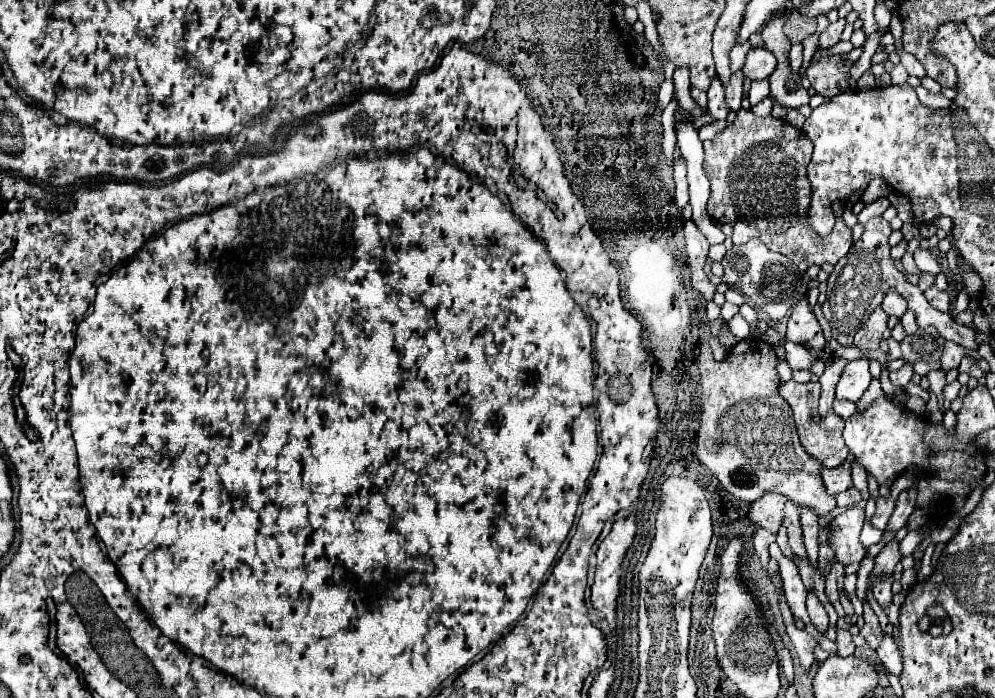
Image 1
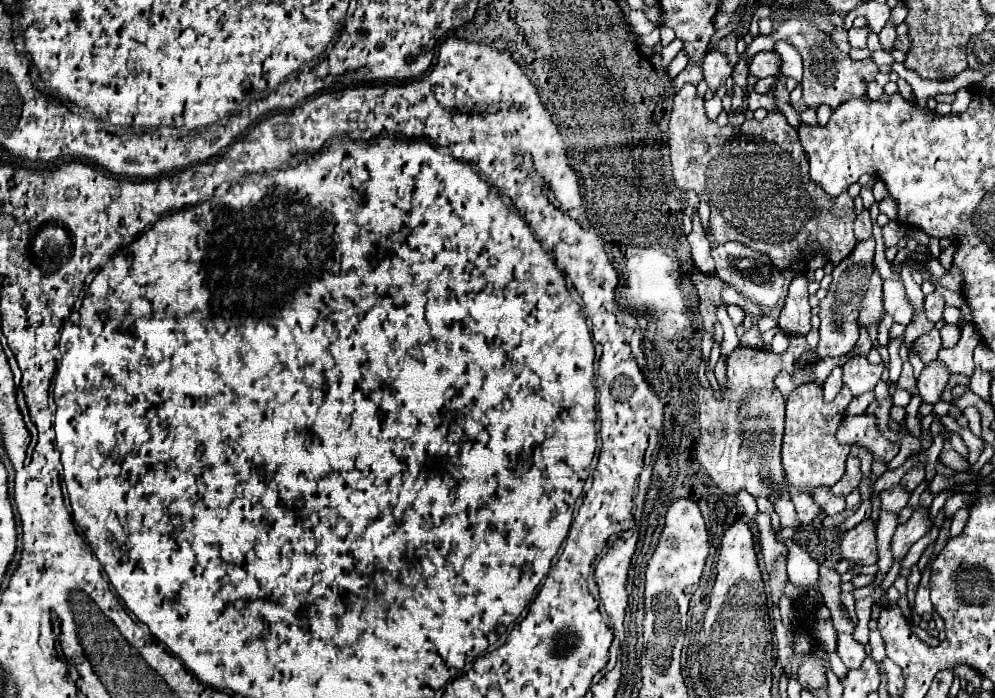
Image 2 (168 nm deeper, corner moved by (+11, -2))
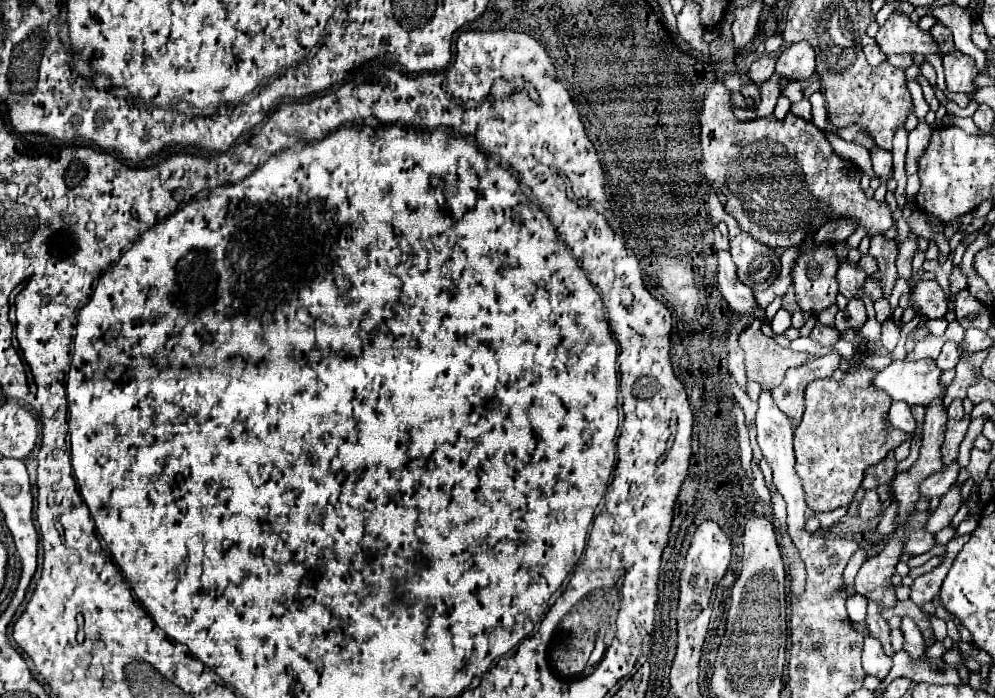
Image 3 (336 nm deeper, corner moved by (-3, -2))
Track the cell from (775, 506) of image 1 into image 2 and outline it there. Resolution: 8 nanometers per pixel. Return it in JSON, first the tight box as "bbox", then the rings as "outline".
{"bbox":[774,494,800,528],"outline":[[[782,494],[780,498],[776,498],[774,510],[776,510],[783,528],[800,526],[799,520],[796,520],[796,516],[794,516],[794,504],[788,494]]]}

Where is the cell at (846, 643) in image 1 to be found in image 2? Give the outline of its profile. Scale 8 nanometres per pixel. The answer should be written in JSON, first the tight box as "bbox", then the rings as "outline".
{"bbox":[838,634,866,668],"outline":[[[838,634],[838,656],[846,664],[846,668],[858,668],[866,658],[864,646],[858,644],[850,634]]]}

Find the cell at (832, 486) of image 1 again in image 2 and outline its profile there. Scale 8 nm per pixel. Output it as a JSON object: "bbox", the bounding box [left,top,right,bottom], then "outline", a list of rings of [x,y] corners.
{"bbox":[830,456,862,496],"outline":[[[848,456],[848,460],[846,460],[846,472],[844,472],[844,476],[830,488],[830,492],[836,494],[836,496],[846,496],[846,494],[850,494],[850,492],[860,484],[860,480],[862,480],[860,460]]]}

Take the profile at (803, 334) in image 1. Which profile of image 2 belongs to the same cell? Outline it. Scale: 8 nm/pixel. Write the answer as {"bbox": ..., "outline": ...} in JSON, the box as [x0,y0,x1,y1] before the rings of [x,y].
{"bbox":[778,276,810,336],"outline":[[[796,276],[790,284],[784,308],[778,318],[778,326],[788,336],[806,336],[810,332],[810,304],[806,286],[806,276]]]}

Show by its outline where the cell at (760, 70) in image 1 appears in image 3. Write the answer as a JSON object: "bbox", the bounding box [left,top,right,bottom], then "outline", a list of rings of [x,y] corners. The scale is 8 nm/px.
{"bbox":[776,40,816,80],"outline":[[[802,40],[788,46],[776,62],[776,74],[790,80],[806,80],[816,72],[814,48]]]}

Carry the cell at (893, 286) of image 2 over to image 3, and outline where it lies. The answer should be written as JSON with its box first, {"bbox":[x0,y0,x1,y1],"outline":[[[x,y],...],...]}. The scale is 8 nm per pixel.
{"bbox":[912,280,948,318],"outline":[[[920,280],[912,290],[912,306],[918,306],[926,318],[942,318],[948,310],[948,300],[936,280]]]}

